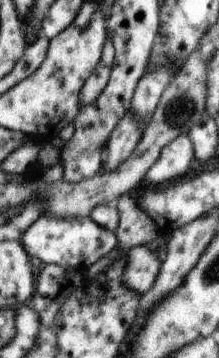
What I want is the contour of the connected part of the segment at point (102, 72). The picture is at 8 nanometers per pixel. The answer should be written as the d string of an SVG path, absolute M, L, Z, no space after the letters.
M108 34L102 48L99 64L97 64L94 73L87 78L82 91L80 92L80 104L88 105L97 100L97 97L107 86L109 77L111 76L113 63L114 46L112 38Z

